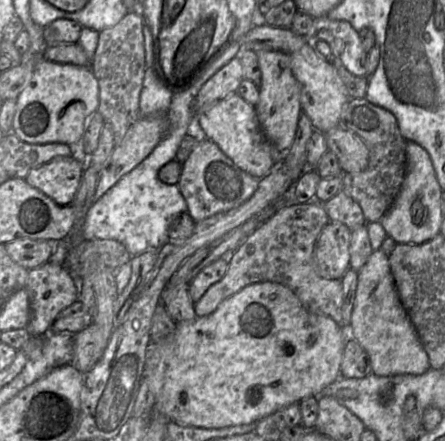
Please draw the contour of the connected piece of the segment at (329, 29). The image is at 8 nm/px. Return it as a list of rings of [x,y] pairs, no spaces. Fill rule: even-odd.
[[[326,16],[314,18],[307,41],[327,42],[332,55],[341,60],[345,68],[356,76],[367,74],[367,52],[362,46],[359,32],[350,23],[331,20]]]

